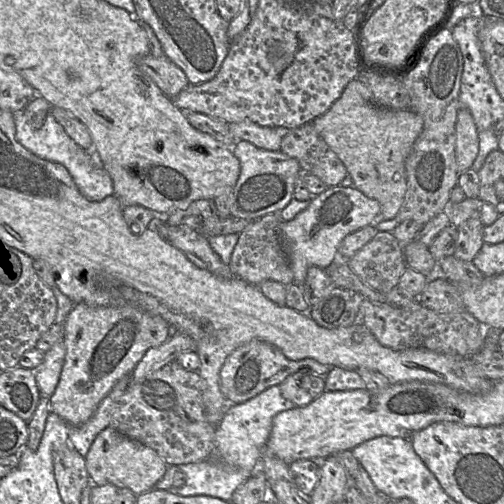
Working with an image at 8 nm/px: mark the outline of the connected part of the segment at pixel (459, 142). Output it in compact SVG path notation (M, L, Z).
M461 107L455 125L455 155L458 172L470 169L478 153L478 130L468 109Z

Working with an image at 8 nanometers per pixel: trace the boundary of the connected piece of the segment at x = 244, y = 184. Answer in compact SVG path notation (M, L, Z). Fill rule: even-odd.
M238 141L233 147L233 152L240 162L240 175L232 194L230 217L256 221L265 215L280 213L293 198L296 179L298 176L302 175L298 161L289 157L281 150L263 150L247 141Z

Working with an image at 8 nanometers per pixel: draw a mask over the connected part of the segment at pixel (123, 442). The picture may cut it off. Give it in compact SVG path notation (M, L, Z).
M107 427L98 434L85 460L87 472L93 485L114 484L128 488L136 495L153 489L164 476L168 467L153 449L111 427Z

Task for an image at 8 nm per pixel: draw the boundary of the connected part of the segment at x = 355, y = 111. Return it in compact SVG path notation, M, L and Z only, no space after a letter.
M353 79L346 85L345 89L343 90L343 93L334 102L334 104L330 107L330 109L323 115L313 120L312 125L316 130L316 132L322 137L322 139L327 143L327 145L331 148L331 150L338 156L338 158L345 165L348 171L348 175L352 178L353 181L352 186L358 189L360 192L362 192L365 196L371 199L375 199L380 204L380 214L375 219L375 222L380 222L383 220L390 220L395 218L395 216L398 214L401 208L406 193L407 179L406 179L405 161L412 149L414 142L416 141L416 139L418 138L418 136L421 134L423 130L422 117L410 110L393 110L372 103L371 94L367 89L367 87L358 79Z

